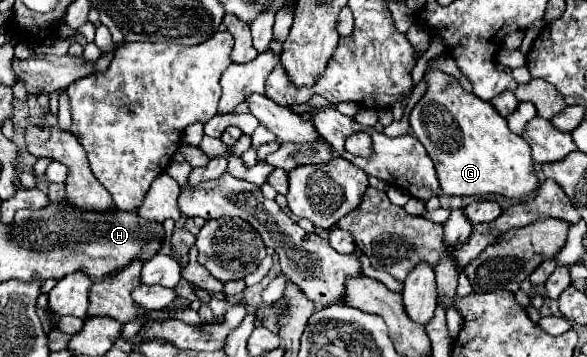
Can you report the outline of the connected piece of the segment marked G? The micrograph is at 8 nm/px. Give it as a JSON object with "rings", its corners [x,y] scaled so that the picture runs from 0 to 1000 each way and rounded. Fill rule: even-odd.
{"rings":[[[748,196],[727,202],[731,252],[697,319],[710,392],[741,454],[748,521],[761,549],[850,543],[867,560],[891,560],[918,527],[901,403],[864,359],[857,325],[809,263],[796,263],[772,213]]]}

